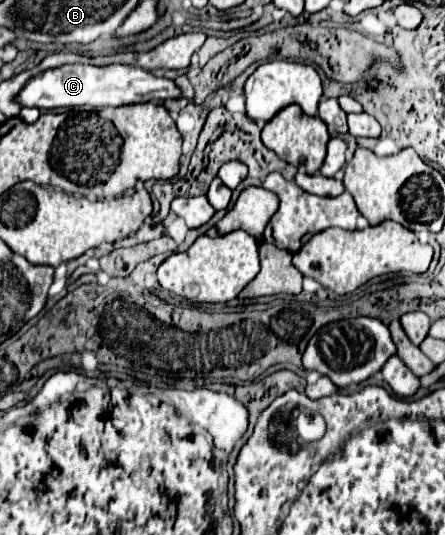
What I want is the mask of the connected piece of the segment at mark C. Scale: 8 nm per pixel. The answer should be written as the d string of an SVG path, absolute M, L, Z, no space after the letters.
M67 64L55 70L47 70L37 78L31 78L25 88L21 90L21 106L35 106L39 110L55 110L55 108L80 109L99 112L107 107L137 104L137 102L151 102L151 100L167 100L179 98L181 92L169 78L157 78L151 72L137 68L137 66L85 66L85 64Z

